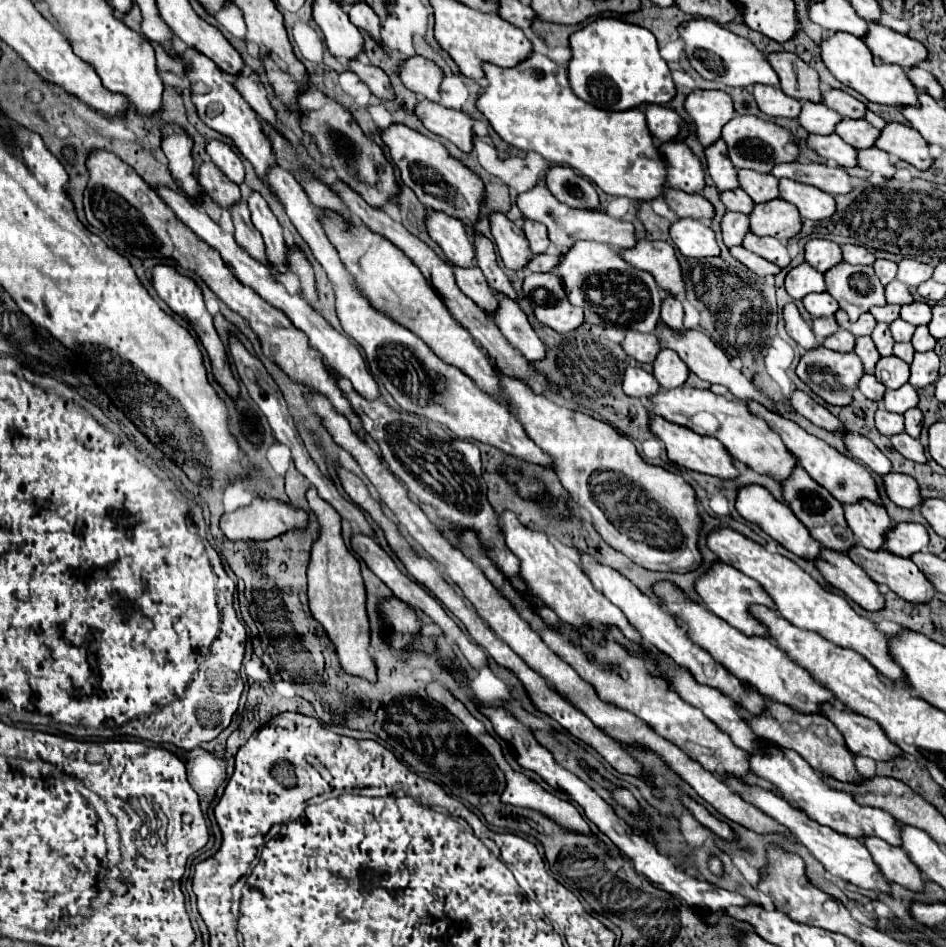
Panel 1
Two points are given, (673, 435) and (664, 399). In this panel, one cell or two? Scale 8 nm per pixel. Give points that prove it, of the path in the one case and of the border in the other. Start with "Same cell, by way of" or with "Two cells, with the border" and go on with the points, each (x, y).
Two cells, with the border (651, 416), (661, 417), (667, 422), (685, 427), (694, 433), (716, 438), (727, 448), (733, 458)

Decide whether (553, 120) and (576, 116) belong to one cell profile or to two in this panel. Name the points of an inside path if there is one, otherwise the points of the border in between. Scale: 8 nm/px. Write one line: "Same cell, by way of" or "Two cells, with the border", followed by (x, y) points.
Same cell, by way of (564, 118)

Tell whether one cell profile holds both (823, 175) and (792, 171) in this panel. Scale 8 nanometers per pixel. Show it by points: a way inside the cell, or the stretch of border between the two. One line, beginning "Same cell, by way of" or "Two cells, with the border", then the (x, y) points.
Same cell, by way of (823, 174)

